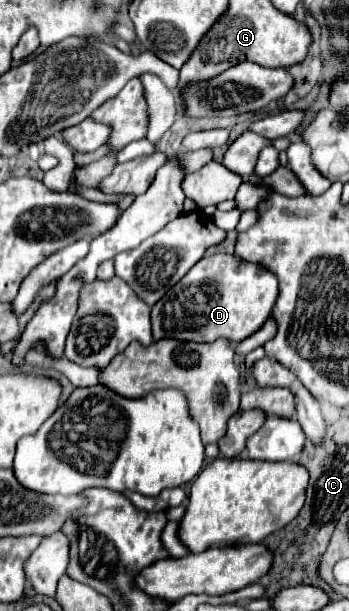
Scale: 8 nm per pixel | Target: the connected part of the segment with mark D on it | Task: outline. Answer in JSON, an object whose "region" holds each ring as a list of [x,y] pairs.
{"region":[[[216,253],[198,261],[154,307],[152,307],[152,333],[154,339],[184,339],[184,341],[214,341],[214,339],[230,339],[242,341],[256,333],[264,321],[270,317],[272,307],[278,299],[278,279],[270,271],[262,271],[256,263],[246,263],[236,255]]]}

